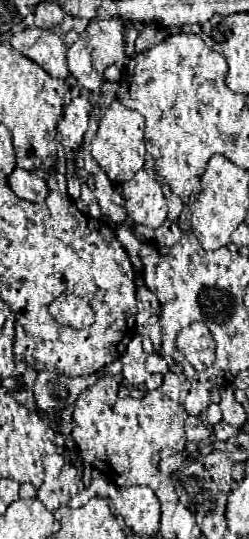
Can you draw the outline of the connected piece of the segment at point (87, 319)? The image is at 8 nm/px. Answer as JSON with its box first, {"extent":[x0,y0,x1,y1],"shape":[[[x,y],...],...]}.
{"extent":[48,292,95,330],"shape":[[[69,292],[57,296],[57,300],[53,300],[49,305],[48,311],[59,324],[65,324],[77,330],[89,328],[95,320],[93,308],[85,300]]]}

